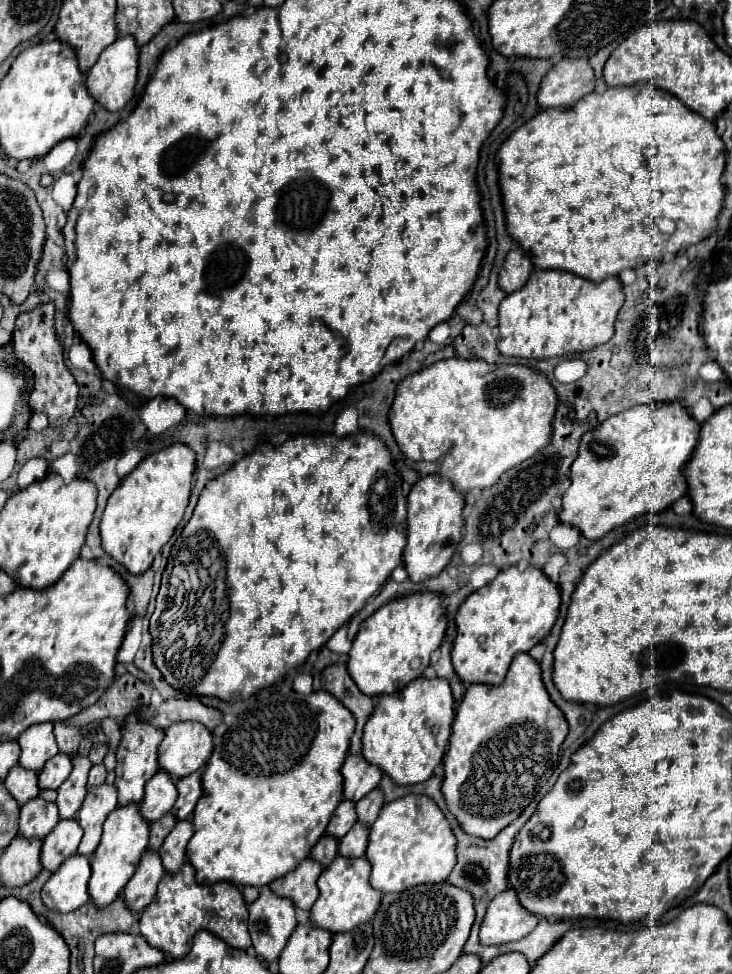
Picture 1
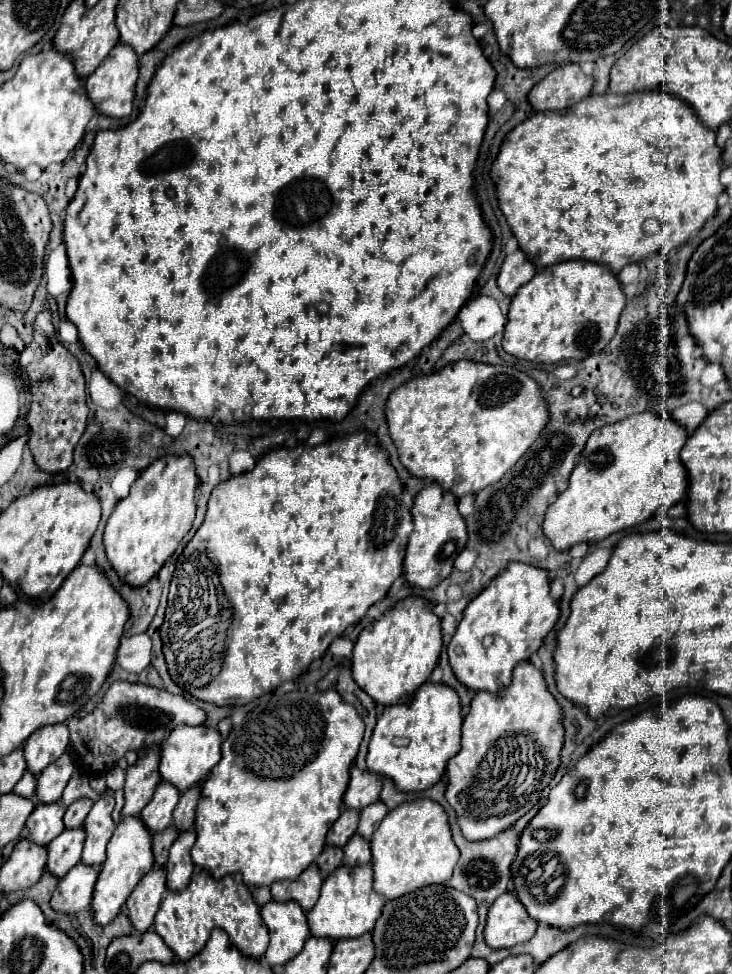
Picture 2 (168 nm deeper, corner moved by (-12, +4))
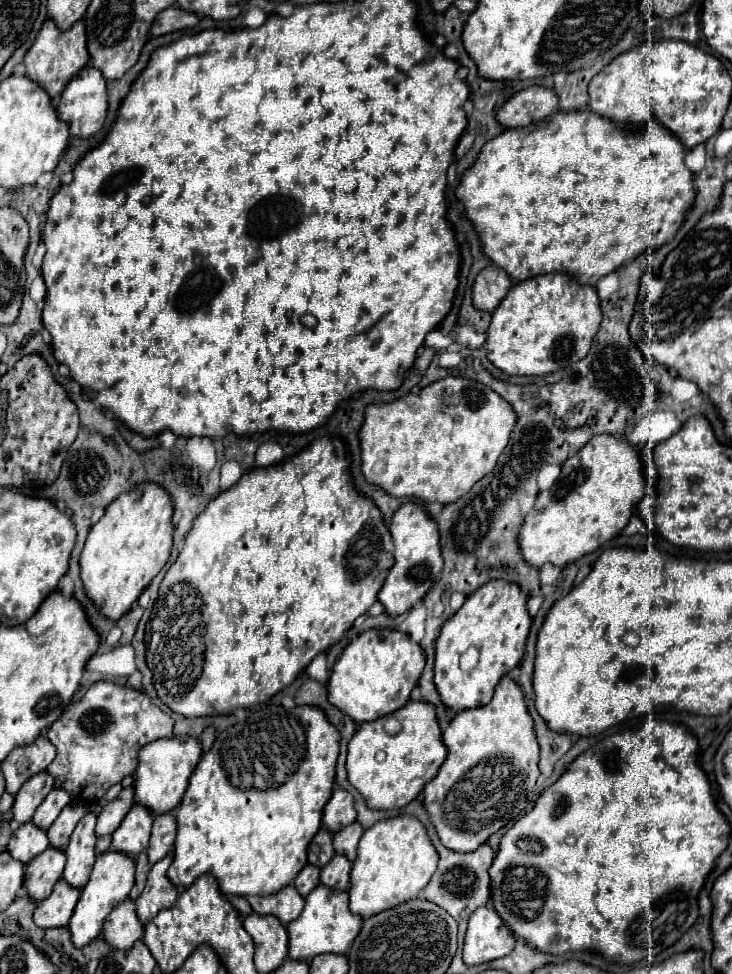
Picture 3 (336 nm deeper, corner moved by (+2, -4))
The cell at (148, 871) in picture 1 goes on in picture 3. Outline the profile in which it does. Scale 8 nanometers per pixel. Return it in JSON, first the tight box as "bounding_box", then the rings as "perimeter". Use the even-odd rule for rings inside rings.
{"bounding_box":[102,899,144,949],"perimeter":[[[124,899],[114,911],[108,915],[104,923],[102,935],[106,937],[106,943],[110,943],[114,949],[130,949],[144,933],[144,925],[140,925],[138,913],[136,913],[136,901]]]}

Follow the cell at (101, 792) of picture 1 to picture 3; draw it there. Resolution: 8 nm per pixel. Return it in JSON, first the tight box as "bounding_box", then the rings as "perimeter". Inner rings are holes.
{"bounding_box":[64,813,96,889],"perimeter":[[[86,813],[72,837],[70,837],[70,843],[66,847],[66,857],[68,857],[68,863],[66,863],[66,869],[64,869],[64,881],[70,883],[72,887],[78,887],[82,889],[90,877],[90,871],[92,871],[92,865],[94,865],[94,859],[96,859],[96,835],[94,835],[94,827],[96,827],[96,815],[94,813]]]}

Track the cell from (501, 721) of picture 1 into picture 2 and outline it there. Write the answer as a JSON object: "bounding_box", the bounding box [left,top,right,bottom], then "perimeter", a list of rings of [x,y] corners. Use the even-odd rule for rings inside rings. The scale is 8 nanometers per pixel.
{"bounding_box":[446,661,564,841],"perimeter":[[[524,661],[514,667],[512,683],[504,691],[496,695],[480,691],[474,695],[470,713],[462,723],[462,749],[448,761],[446,767],[446,801],[454,807],[460,831],[468,841],[484,841],[510,829],[538,803],[540,791],[552,781],[560,765],[558,757],[560,747],[564,745],[564,727],[560,725],[560,705],[546,689],[548,687],[540,675],[540,669],[530,661]]]}

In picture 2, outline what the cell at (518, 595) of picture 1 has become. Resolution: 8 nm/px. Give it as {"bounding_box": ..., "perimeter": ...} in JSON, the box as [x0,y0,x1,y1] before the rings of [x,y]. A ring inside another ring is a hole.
{"bounding_box":[448,563,558,693],"perimeter":[[[526,563],[508,565],[464,609],[464,617],[448,645],[454,675],[468,689],[500,693],[510,685],[514,665],[528,661],[538,651],[558,615],[558,603],[550,597],[550,573]]]}

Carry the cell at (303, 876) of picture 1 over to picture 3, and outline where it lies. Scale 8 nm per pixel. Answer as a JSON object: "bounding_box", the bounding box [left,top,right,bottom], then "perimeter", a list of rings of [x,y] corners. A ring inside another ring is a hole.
{"bounding_box":[248,885,304,925],"perimeter":[[[294,885],[284,887],[282,891],[268,897],[248,897],[254,913],[258,915],[274,915],[284,925],[294,921],[304,909],[304,897],[296,891]]]}

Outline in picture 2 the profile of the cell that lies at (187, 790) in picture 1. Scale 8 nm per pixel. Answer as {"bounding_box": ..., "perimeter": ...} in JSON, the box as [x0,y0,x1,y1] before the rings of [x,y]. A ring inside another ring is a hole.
{"bounding_box":[172,787,200,833],"perimeter":[[[192,787],[192,791],[184,791],[180,795],[178,805],[172,811],[172,823],[178,833],[184,833],[194,827],[194,813],[196,813],[196,803],[200,799],[200,787]]]}

